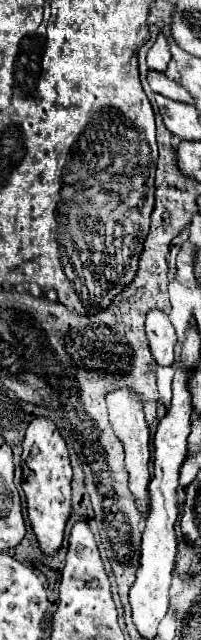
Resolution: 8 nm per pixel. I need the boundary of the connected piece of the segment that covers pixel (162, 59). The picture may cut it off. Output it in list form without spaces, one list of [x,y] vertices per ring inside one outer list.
[[[159,34],[159,36],[157,36],[157,42],[151,46],[151,50],[149,50],[149,54],[147,54],[147,66],[149,66],[151,70],[165,72],[169,60],[171,60],[171,52],[169,52],[167,38],[165,38],[163,34]]]

